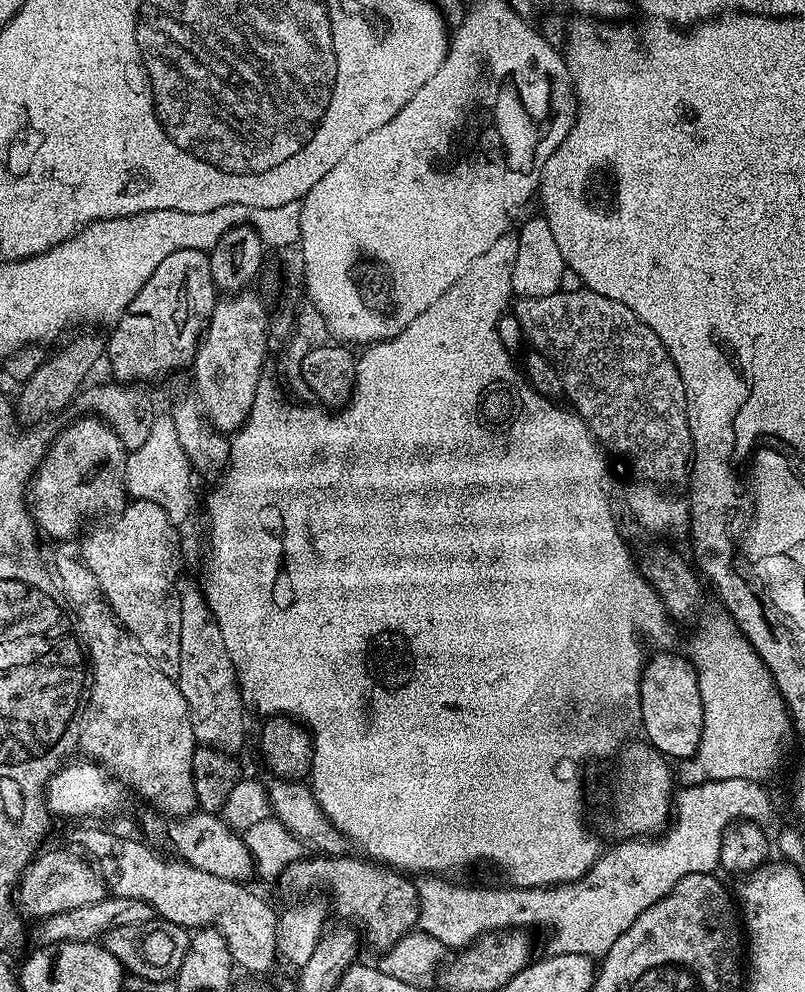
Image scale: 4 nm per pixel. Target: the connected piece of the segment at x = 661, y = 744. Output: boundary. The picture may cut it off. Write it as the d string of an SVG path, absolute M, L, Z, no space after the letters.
M658 654L645 663L640 678L640 726L648 738L647 743L660 755L670 760L690 760L698 750L702 738L705 715L702 707L701 690L698 687L696 670L689 659L676 654Z

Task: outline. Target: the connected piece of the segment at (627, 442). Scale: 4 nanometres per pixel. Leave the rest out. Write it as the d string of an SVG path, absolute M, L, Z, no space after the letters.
M587 290L578 292L559 291L550 294L546 298L526 299L519 297L513 301L512 313L518 322L520 322L527 343L529 345L532 343L531 347L535 351L542 353L558 370L558 378L564 387L564 396L566 397L567 403L571 405L576 415L583 418L584 423L588 425L589 430L595 436L596 443L604 449L605 453L612 455L613 452L614 455L621 456L640 475L639 479L641 481L653 486L672 486L668 484L687 485L689 483L690 469L692 467L692 435L690 434L690 426L688 425L688 398L684 394L682 378L678 374L674 362L669 358L668 352L662 346L662 342L658 336L651 332L626 305L614 302L597 292Z

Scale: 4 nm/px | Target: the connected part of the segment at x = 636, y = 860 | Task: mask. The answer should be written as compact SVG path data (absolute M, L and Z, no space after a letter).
M744 778L706 780L702 784L684 786L674 796L674 819L659 838L628 838L616 842L612 849L603 851L594 866L582 878L569 884L558 884L551 888L463 888L451 884L451 879L436 874L420 874L414 883L420 903L419 931L442 942L445 949L463 950L476 943L482 936L499 934L505 930L528 930L526 928L549 928L552 937L547 951L562 956L578 954L602 958L638 922L638 914L650 910L656 902L666 898L688 874L715 873L720 862L722 834L737 822L755 823L761 826L772 818L772 804L765 788L759 781Z

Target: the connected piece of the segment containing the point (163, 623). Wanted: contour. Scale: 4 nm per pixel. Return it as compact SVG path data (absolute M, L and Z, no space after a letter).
M145 500L129 501L123 511L113 517L110 524L92 529L84 538L80 559L99 582L113 616L129 635L140 645L141 652L167 677L177 679L181 670L182 612L180 578L174 572L182 572L179 529L157 503Z

